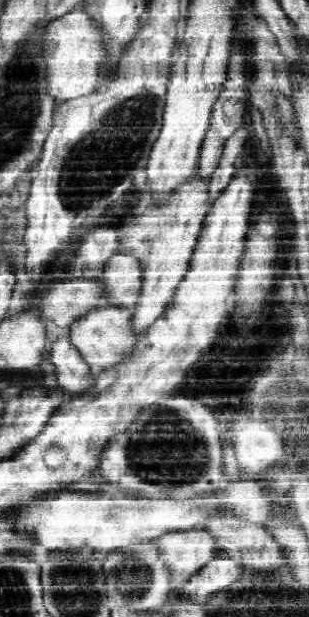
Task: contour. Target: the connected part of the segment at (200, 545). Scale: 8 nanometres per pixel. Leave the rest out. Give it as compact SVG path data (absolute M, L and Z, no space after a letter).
M194 528L165 533L159 537L163 558L173 568L173 585L178 589L195 572L224 555L210 529Z

